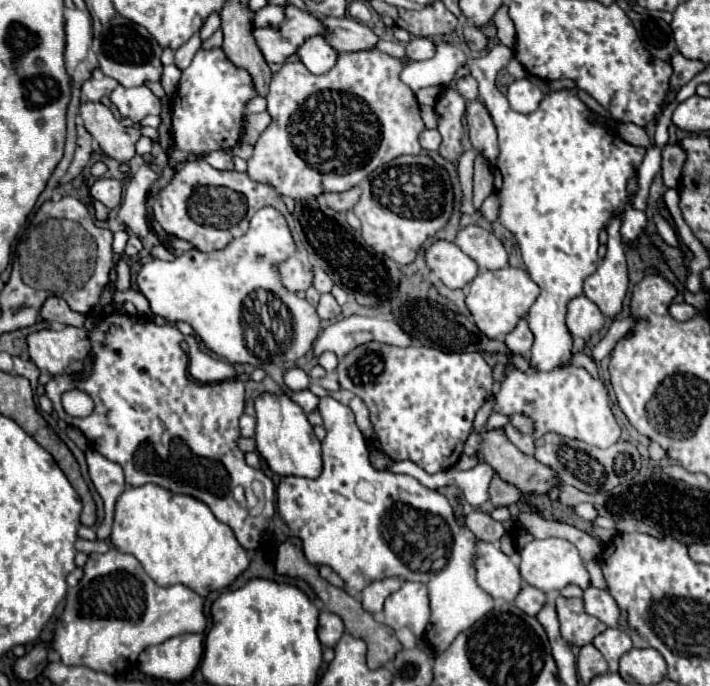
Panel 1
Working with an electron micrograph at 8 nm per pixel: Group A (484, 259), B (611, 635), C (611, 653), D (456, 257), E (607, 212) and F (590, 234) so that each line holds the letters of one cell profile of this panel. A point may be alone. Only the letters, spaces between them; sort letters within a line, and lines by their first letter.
A
B C
D
E F

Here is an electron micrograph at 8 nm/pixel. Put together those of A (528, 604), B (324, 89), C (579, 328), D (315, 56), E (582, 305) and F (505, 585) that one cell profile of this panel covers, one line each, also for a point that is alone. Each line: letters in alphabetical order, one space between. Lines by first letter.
A
B
C E
D
F

